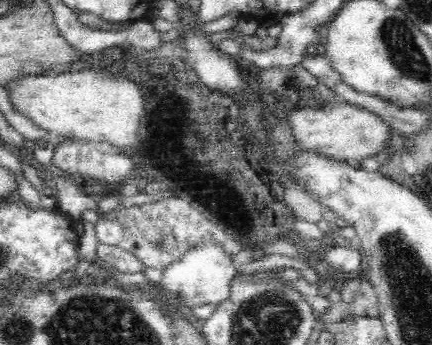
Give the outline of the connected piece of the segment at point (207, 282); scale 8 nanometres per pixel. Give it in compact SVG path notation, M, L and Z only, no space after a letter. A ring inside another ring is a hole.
M204 242L188 250L180 260L163 270L160 286L176 294L184 310L203 304L217 304L230 297L230 284L236 274L232 257L226 256L219 244Z

